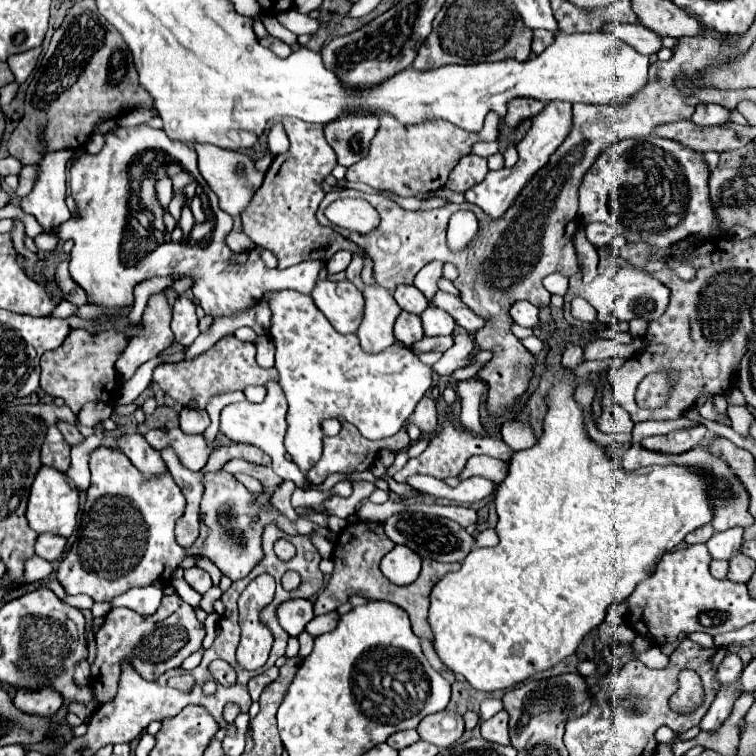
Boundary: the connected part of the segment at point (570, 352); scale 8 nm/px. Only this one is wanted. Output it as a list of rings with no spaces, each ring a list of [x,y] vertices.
[[[572,343],[565,344],[563,348],[563,358],[561,358],[563,366],[573,368],[573,366],[581,364],[581,358],[583,358],[583,348],[581,348],[581,346]]]

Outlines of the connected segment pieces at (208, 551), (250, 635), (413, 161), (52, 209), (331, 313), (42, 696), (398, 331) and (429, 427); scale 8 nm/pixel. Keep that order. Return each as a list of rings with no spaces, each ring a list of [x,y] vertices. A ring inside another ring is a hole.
[[[225,470],[207,472],[203,476],[203,488],[205,488],[205,492],[203,492],[201,508],[199,508],[199,512],[201,512],[199,538],[187,548],[181,568],[191,568],[191,566],[195,566],[197,556],[205,556],[221,570],[223,576],[227,576],[235,582],[235,580],[245,578],[257,566],[257,562],[261,562],[261,558],[263,558],[261,534],[263,534],[265,526],[277,524],[277,528],[289,536],[311,534],[311,530],[317,528],[313,522],[309,522],[305,518],[291,522],[279,510],[269,508],[267,504],[257,506],[255,504],[257,496],[253,496],[253,492],[249,492],[239,480],[235,480]]]
[[[269,574],[257,576],[239,596],[239,626],[241,644],[237,648],[237,662],[245,670],[259,670],[271,652],[273,634],[261,622],[261,610],[273,600],[275,580]]]
[[[493,112],[487,114],[481,132],[467,134],[461,128],[453,128],[449,122],[425,122],[419,126],[401,126],[393,116],[381,116],[381,126],[371,140],[369,154],[347,168],[345,178],[349,182],[365,182],[373,188],[389,190],[397,196],[417,196],[419,192],[439,190],[445,186],[451,170],[457,162],[471,154],[475,142],[493,142],[499,136],[499,122],[501,118]]]
[[[43,150],[41,154],[33,190],[19,200],[19,206],[49,230],[71,218],[65,206],[65,170],[73,158],[73,150]]]
[[[319,280],[311,292],[317,308],[325,314],[325,318],[339,330],[341,334],[357,332],[363,320],[363,294],[347,280],[329,282]]]
[[[41,688],[41,690],[17,690],[13,702],[19,710],[27,714],[53,716],[61,708],[63,698],[53,688]]]
[[[401,312],[395,320],[395,338],[405,346],[413,346],[415,342],[419,342],[423,338],[421,318],[409,312]]]
[[[423,398],[417,404],[417,410],[411,414],[413,424],[421,428],[421,432],[435,432],[437,430],[437,412],[435,412],[435,402],[431,398]]]

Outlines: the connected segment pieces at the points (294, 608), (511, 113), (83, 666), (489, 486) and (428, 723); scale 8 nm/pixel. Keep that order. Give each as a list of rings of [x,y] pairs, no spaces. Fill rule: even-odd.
[[[309,600],[283,602],[277,610],[277,618],[289,636],[299,636],[305,630],[305,626],[309,624],[309,620],[315,618],[313,604]]]
[[[517,98],[509,102],[509,110],[507,110],[507,126],[511,130],[515,130],[523,120],[537,116],[547,104],[539,102],[539,100],[531,100],[531,98]]]
[[[81,660],[75,664],[75,674],[73,674],[73,682],[77,686],[87,686],[89,684],[89,662]]]
[[[473,476],[469,480],[463,480],[457,488],[453,488],[453,500],[459,504],[475,504],[485,498],[489,498],[495,490],[495,484],[487,478]]]
[[[449,710],[425,716],[419,722],[417,732],[419,732],[421,740],[425,740],[429,744],[435,744],[439,748],[447,748],[463,736],[463,732],[465,732],[463,716],[455,714],[455,712],[449,712]]]

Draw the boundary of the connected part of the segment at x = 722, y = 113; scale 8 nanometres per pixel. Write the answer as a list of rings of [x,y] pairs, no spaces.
[[[697,104],[697,110],[693,112],[693,118],[691,122],[693,124],[725,124],[729,118],[729,110],[723,108],[723,106],[717,106],[717,104]]]

